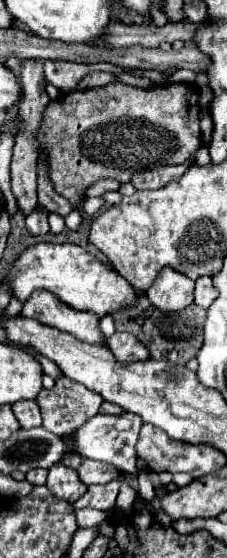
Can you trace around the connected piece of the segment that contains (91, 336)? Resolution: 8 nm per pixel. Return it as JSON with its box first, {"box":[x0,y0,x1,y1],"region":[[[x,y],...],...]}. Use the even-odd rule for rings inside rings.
{"box":[20,291,106,345],"region":[[[48,291],[34,293],[24,303],[24,309],[20,315],[28,319],[36,319],[48,327],[66,331],[86,343],[96,343],[96,345],[106,343],[106,337],[100,331],[100,317],[88,311],[68,309],[68,305],[64,305],[56,295]]]}

